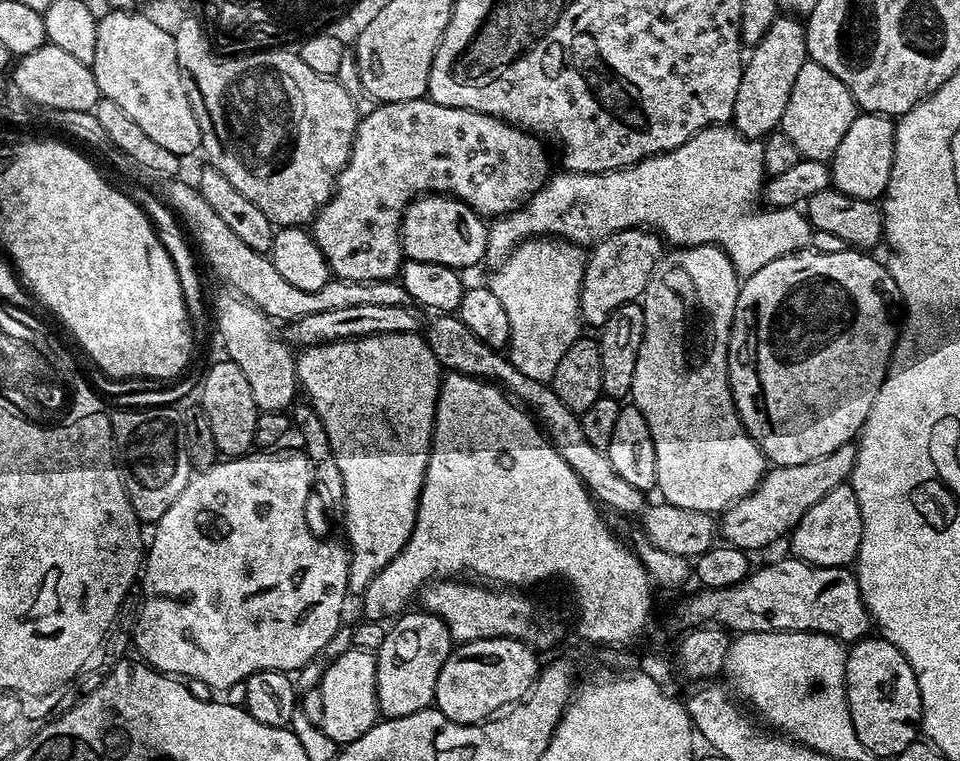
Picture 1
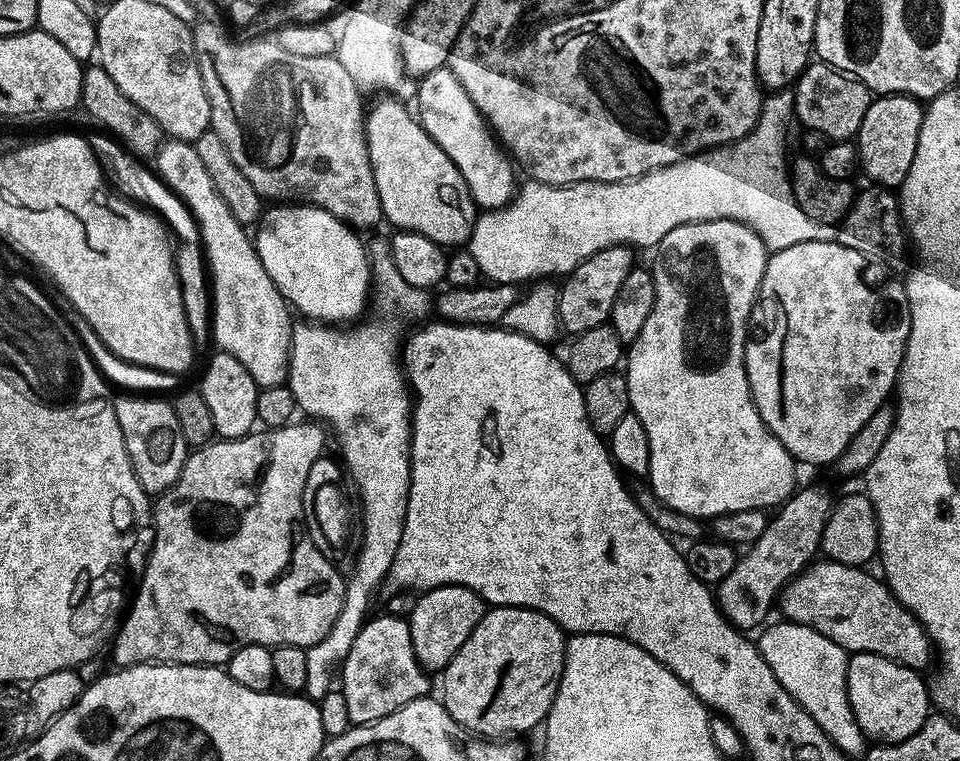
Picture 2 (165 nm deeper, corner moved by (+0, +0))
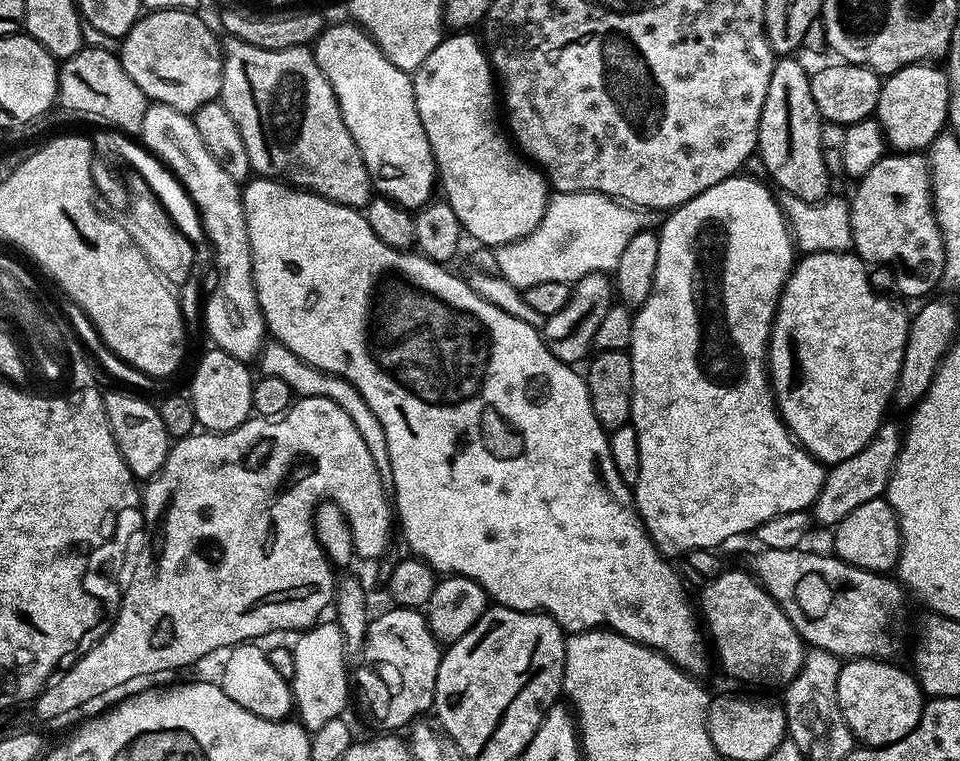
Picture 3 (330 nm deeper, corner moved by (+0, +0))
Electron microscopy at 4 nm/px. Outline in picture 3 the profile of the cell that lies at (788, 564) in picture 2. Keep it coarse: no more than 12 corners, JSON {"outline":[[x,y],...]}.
{"outline":[[901,425],[825,471],[810,509],[838,525],[887,493],[900,456]]}

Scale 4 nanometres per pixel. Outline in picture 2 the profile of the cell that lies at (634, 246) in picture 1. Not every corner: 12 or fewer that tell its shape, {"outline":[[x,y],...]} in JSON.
{"outline":[[631,247],[583,260],[556,311],[573,337],[611,317],[634,267]]}

